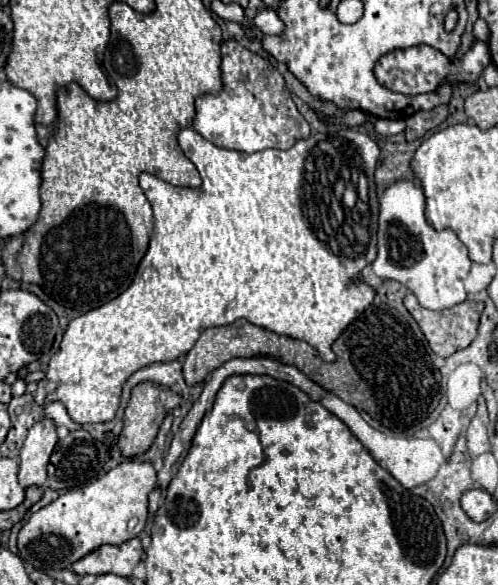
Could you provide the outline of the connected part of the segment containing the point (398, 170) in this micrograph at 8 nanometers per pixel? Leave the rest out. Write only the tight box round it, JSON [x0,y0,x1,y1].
[375,141,421,189]

